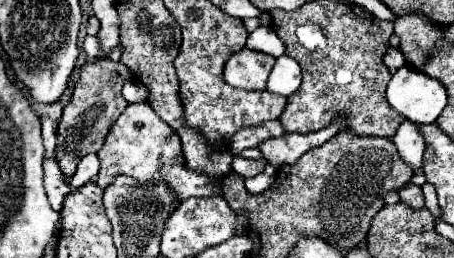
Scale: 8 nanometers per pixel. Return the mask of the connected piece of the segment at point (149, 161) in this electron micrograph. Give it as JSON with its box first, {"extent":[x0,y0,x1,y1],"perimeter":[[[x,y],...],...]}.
{"extent":[96,102,222,202],"perimeter":[[[146,102],[126,106],[126,110],[110,128],[102,150],[98,152],[98,158],[102,166],[96,184],[100,188],[110,186],[114,176],[126,174],[138,182],[164,182],[172,190],[172,194],[176,194],[176,202],[184,202],[192,196],[222,194],[222,178],[212,180],[198,170],[186,168],[178,134]]]}

